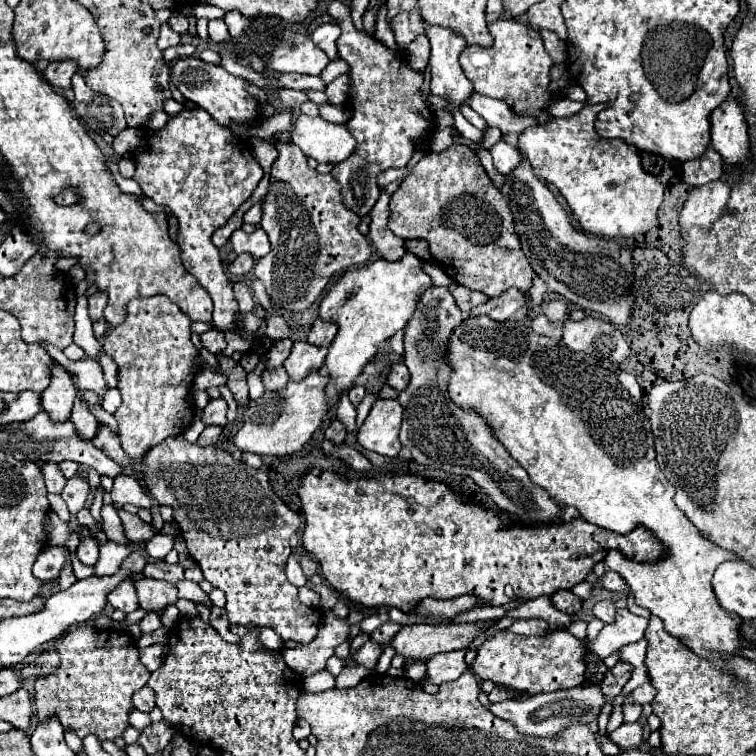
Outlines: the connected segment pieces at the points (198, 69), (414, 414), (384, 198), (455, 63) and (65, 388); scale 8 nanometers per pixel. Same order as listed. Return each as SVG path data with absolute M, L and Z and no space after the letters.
M195 56L179 58L175 60L175 66L171 66L171 82L187 100L207 110L221 126L229 126L231 122L251 124L259 116L259 104L245 92L245 80L229 74L223 66L205 64Z
M429 286L417 300L417 308L405 326L405 360L403 364L411 372L409 386L399 392L399 404L403 406L403 426L399 440L411 452L411 472L427 480L445 482L451 490L461 486L461 480L473 478L497 504L499 510L527 526L551 524L559 520L561 508L551 500L545 488L533 484L527 472L509 456L501 446L487 422L449 398L449 358L447 346L457 324L463 322L463 314L457 308L447 288Z
M381 192L377 204L371 210L371 224L369 224L369 238L375 250L383 260L397 262L405 256L405 240L397 238L389 228L387 228L387 218L389 218L389 194Z
M425 24L425 30L431 42L431 94L445 98L449 104L445 110L453 112L453 108L467 104L475 92L471 80L463 74L459 64L459 54L465 48L465 40L463 36L441 26Z
M53 366L53 378L47 390L41 394L41 406L49 414L49 418L55 418L55 422L69 420L73 402L75 402L77 390L71 382L71 376L65 372L63 366Z

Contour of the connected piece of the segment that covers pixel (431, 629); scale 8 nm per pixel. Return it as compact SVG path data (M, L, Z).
M491 622L479 624L449 624L449 626L429 626L429 624L411 624L403 626L391 638L395 654L405 656L407 660L429 660L439 652L463 650L471 644L477 630L489 626Z

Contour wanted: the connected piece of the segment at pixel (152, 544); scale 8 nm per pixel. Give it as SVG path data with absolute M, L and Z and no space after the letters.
M157 534L153 536L147 544L145 544L145 550L151 558L157 558L157 560L163 560L171 550L173 550L173 538L171 536L163 536L163 534Z

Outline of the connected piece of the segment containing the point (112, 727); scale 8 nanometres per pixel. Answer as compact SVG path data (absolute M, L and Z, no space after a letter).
M85 624L75 626L73 630L69 630L69 634L55 640L55 650L61 656L61 666L57 666L53 674L35 680L35 698L33 698L35 720L45 722L45 718L53 714L53 718L57 718L65 730L73 730L79 738L85 738L89 734L93 734L99 742L105 740L113 742L115 738L119 738L129 726L129 716L135 710L131 700L133 692L143 688L151 676L151 672L139 662L139 652L135 648L133 638L119 628L99 630Z

